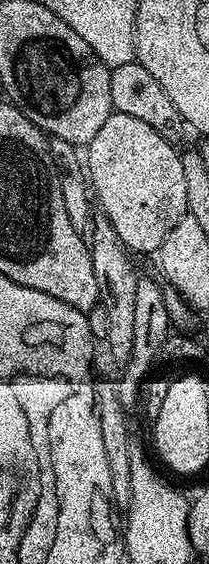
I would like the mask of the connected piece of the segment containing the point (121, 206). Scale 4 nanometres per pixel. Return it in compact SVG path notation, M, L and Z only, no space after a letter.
M112 112L100 132L91 140L84 150L84 166L88 171L88 181L92 187L93 197L100 205L101 213L116 228L116 236L122 241L127 251L138 254L153 255L164 244L164 236L176 228L181 218L187 217L188 191L184 180L184 164L182 155L169 142L151 128L144 124L144 120L136 120L136 116L124 116Z

